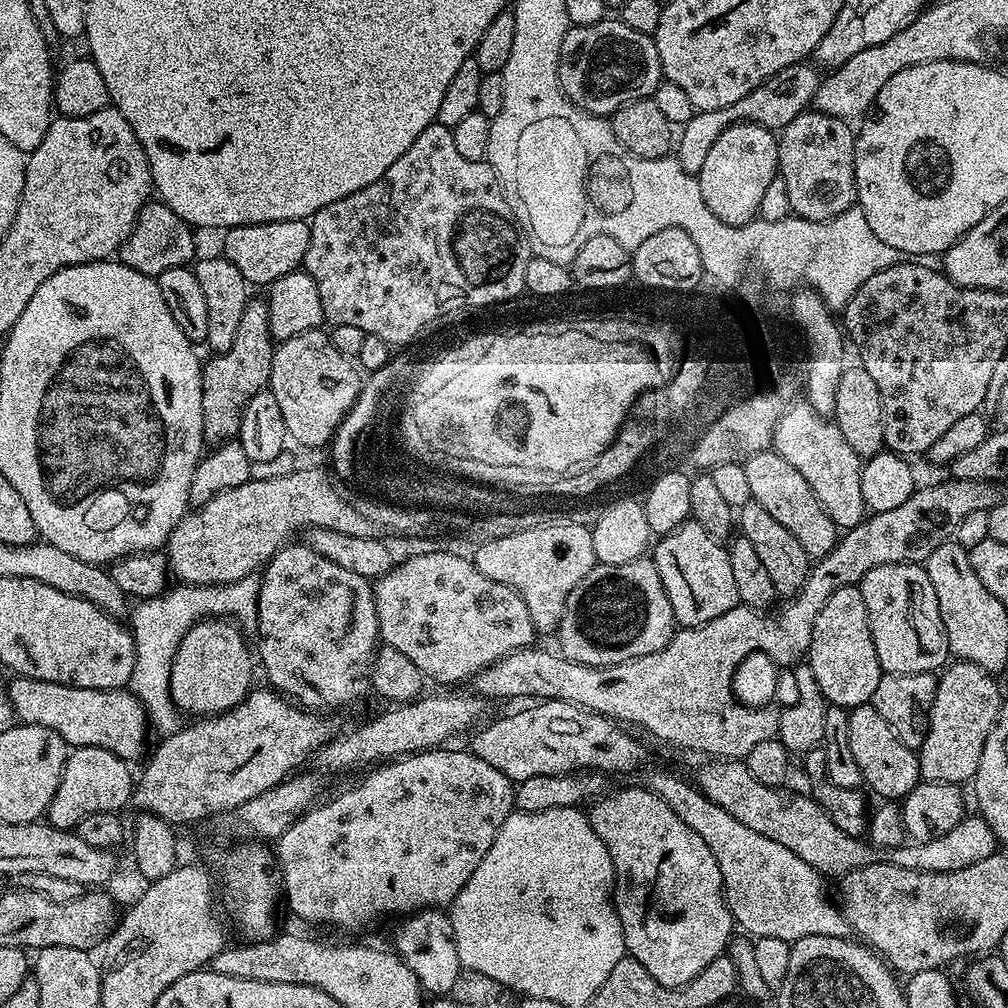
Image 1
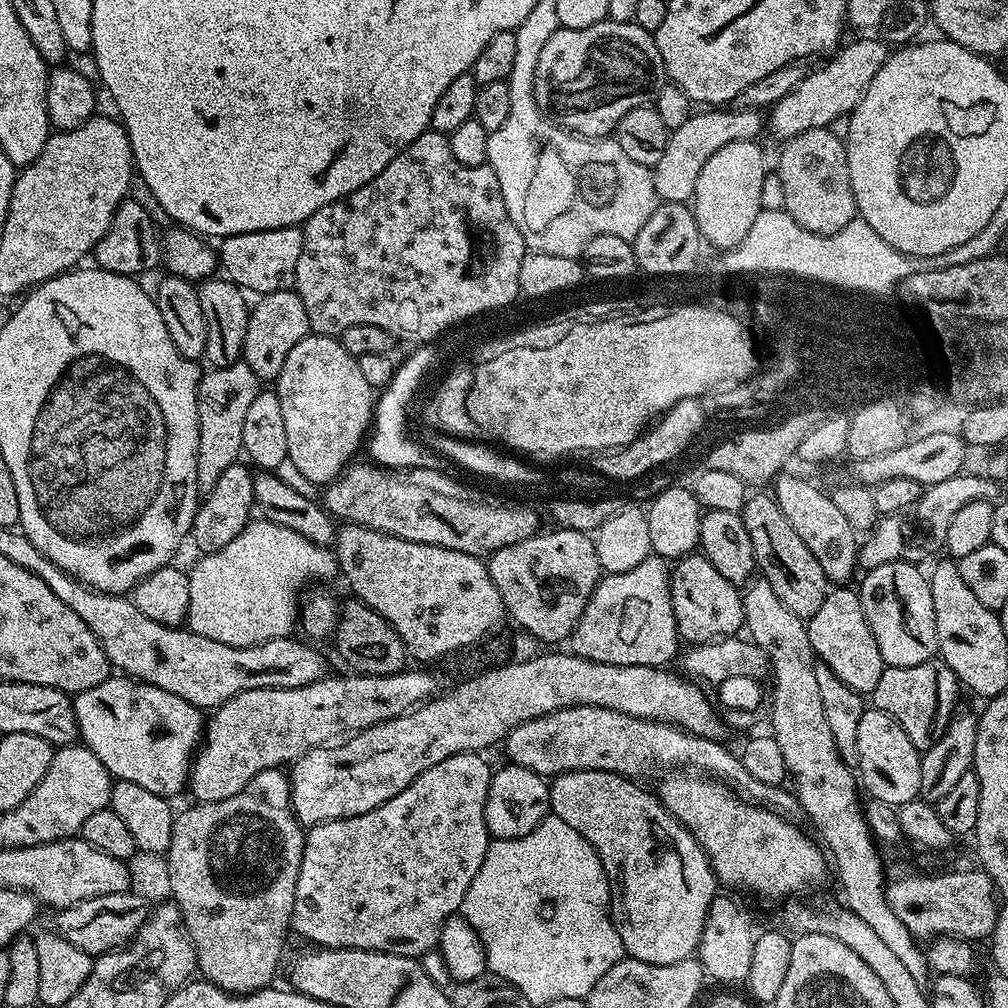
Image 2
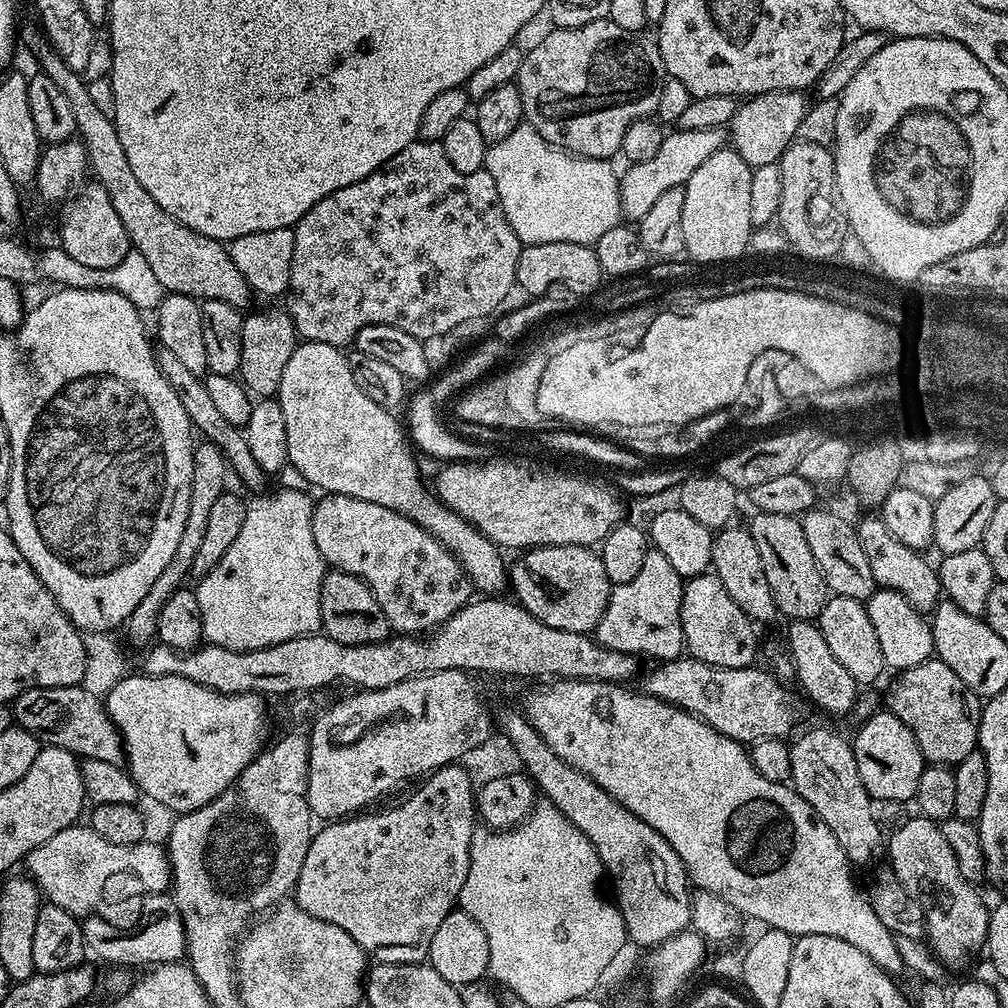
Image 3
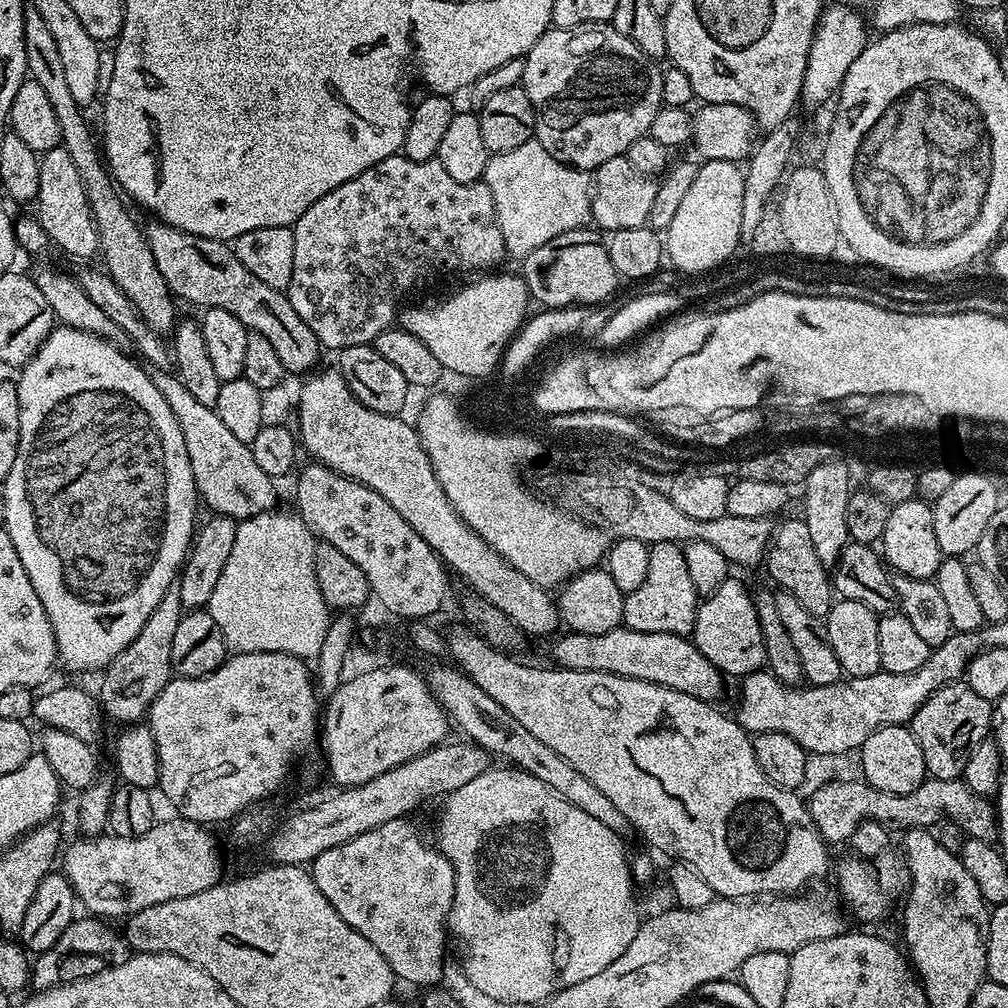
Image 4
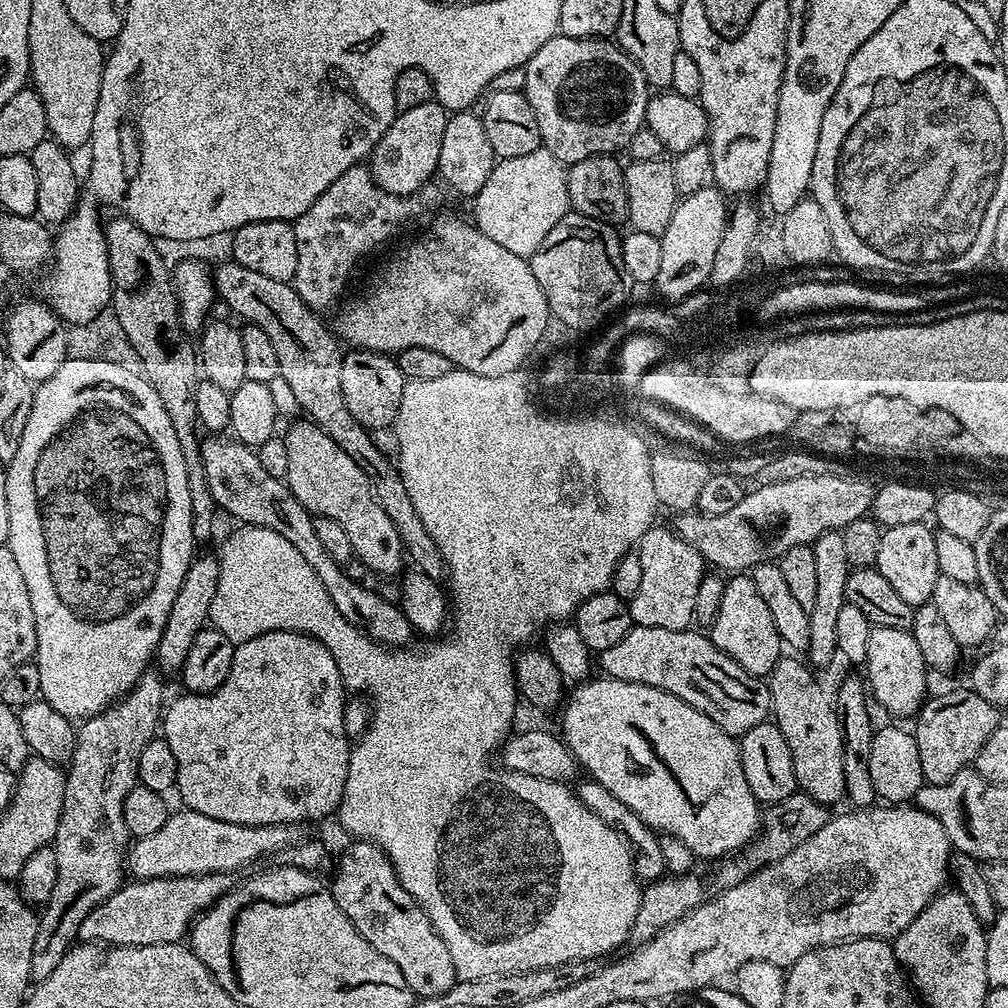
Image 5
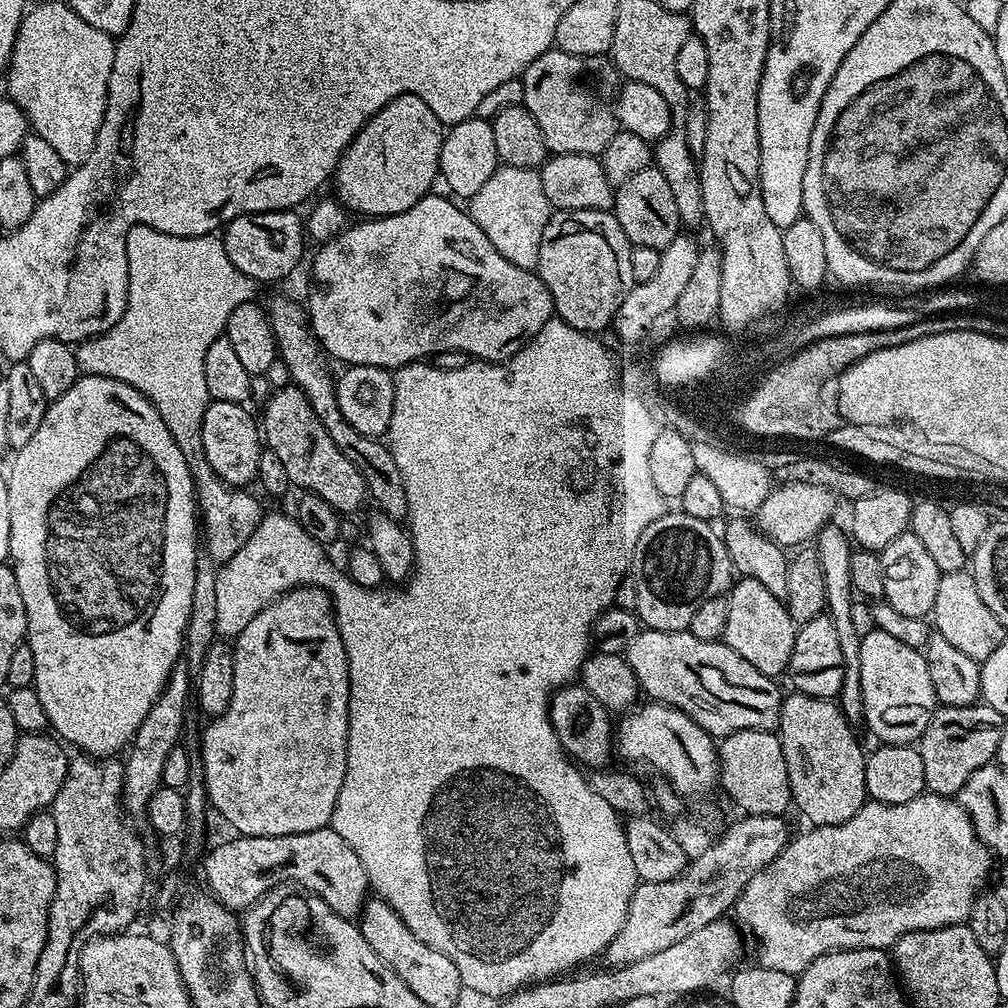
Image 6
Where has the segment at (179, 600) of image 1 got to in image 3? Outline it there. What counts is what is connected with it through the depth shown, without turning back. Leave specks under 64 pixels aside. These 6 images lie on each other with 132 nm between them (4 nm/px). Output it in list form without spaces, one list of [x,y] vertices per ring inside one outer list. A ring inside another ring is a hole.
[[[284,488],[281,492],[265,491],[247,501],[246,522],[230,550],[222,554],[222,562],[212,572],[199,577],[194,591],[198,598],[198,610],[202,610],[204,640],[226,650],[249,652],[262,650],[278,642],[290,642],[290,638],[310,636],[321,631],[320,591],[326,565],[318,546],[314,546],[312,529],[313,497],[296,488]]]

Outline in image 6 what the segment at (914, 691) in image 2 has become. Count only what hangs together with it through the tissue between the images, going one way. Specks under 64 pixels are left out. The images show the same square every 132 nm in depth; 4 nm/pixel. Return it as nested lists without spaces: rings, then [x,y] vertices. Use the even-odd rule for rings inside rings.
[[[983,702],[953,708],[937,707],[918,741],[922,770],[926,770],[925,789],[933,796],[955,797],[979,767],[993,763],[1005,722],[1005,716]]]

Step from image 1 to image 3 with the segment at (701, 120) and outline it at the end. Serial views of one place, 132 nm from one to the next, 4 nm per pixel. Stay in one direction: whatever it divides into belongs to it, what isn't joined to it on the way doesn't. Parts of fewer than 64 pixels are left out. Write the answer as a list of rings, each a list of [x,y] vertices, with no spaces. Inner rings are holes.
[[[725,129],[714,130],[672,130],[665,135],[662,147],[654,158],[646,158],[646,162],[632,162],[620,176],[620,211],[629,221],[639,222],[646,214],[650,214],[650,206],[666,190],[683,188],[688,183],[690,174],[710,158],[719,148],[725,147]]]

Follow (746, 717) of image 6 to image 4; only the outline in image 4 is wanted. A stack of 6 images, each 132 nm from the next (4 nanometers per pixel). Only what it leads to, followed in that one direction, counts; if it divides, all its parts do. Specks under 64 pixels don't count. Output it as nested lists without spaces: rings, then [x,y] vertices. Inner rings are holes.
[[[623,626],[606,634],[582,634],[571,630],[563,634],[565,636],[557,635],[551,641],[552,656],[556,659],[553,661],[561,668],[605,672],[618,674],[622,678],[654,682],[709,702],[719,701],[719,696],[724,692],[724,673],[696,649],[691,639],[674,634],[646,634],[642,630],[630,630]]]

